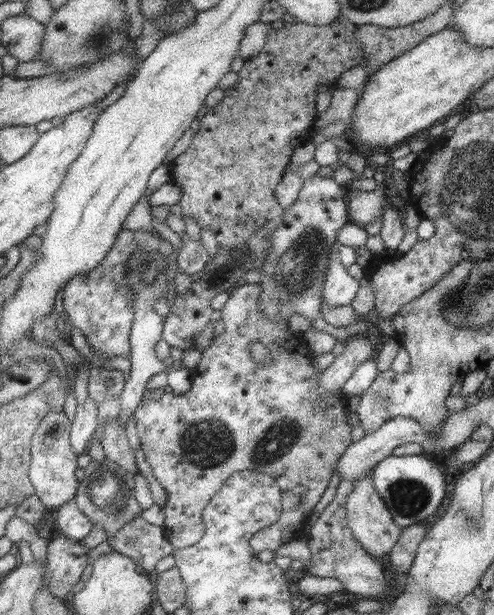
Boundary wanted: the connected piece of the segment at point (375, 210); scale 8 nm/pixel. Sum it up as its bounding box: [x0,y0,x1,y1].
[345,184,388,226]

